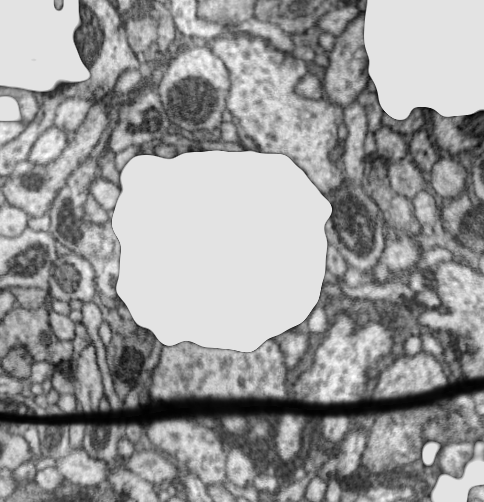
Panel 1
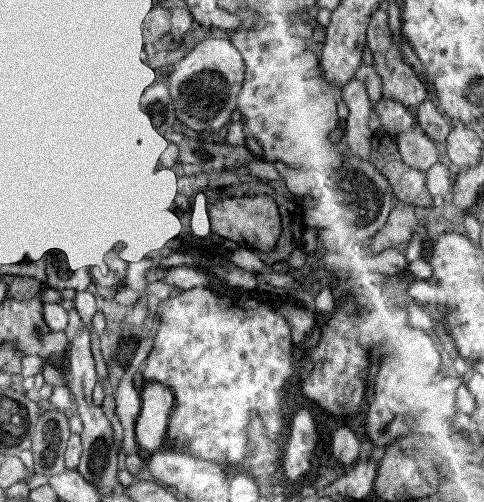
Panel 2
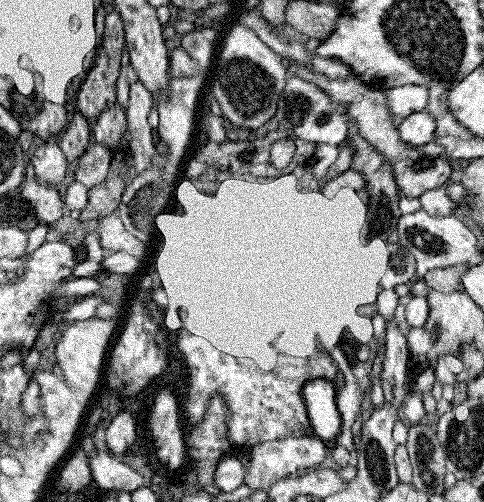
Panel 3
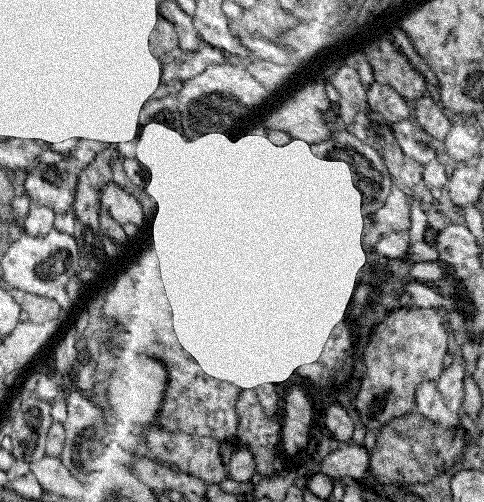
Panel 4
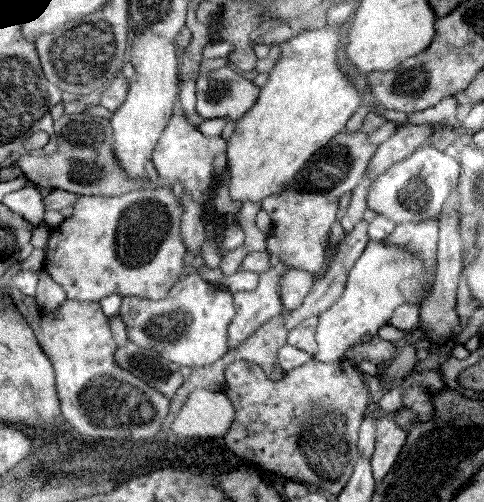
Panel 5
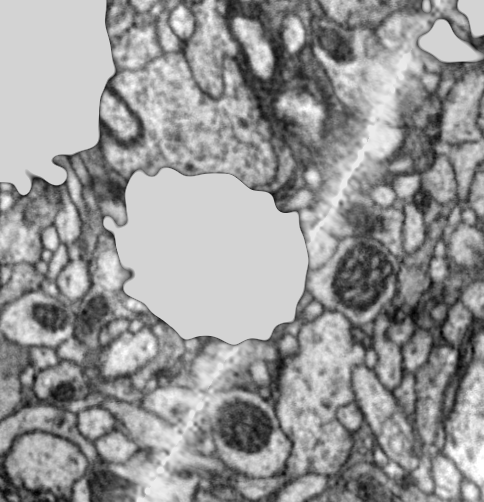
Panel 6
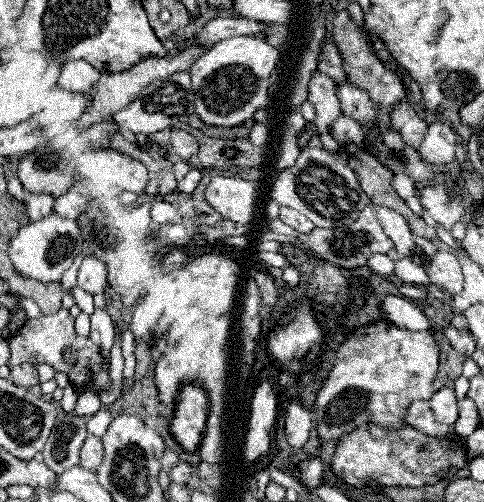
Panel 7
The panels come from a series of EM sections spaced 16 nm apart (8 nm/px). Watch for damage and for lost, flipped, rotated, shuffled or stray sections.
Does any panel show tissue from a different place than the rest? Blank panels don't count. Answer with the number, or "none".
5

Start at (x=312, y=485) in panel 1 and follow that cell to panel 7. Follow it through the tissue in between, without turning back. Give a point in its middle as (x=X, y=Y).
(x=273, y=493)

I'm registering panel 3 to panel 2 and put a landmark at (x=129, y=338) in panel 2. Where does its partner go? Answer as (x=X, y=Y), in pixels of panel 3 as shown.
(x=348, y=340)

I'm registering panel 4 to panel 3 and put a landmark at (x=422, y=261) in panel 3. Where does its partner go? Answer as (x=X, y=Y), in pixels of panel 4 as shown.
(x=58, y=289)

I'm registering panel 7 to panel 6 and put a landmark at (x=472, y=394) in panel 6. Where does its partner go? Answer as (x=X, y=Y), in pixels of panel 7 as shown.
(x=408, y=47)

